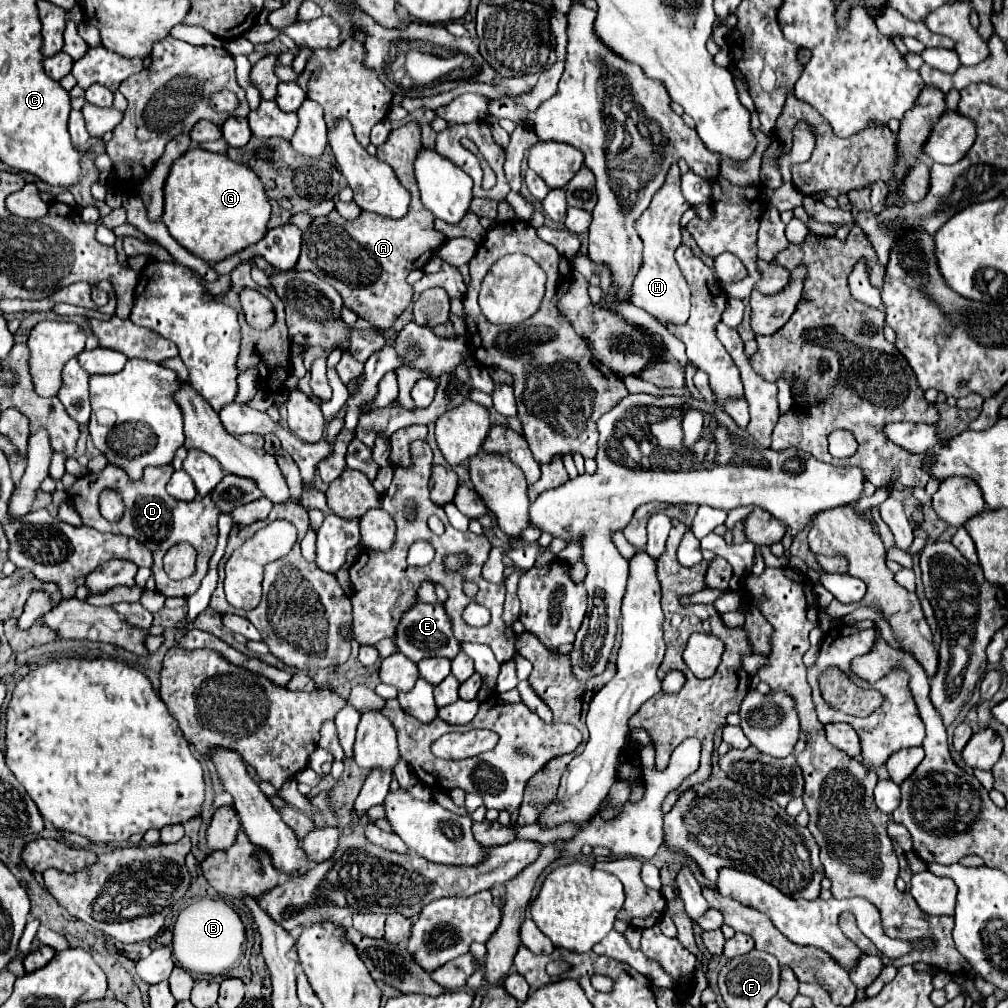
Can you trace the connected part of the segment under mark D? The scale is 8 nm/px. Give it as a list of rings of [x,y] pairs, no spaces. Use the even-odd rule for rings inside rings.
[[[107,464],[101,472],[93,474],[85,474],[81,476],[71,488],[69,488],[69,500],[75,506],[75,510],[79,512],[79,516],[83,518],[83,522],[99,532],[111,532],[111,534],[127,534],[127,536],[137,536],[145,546],[149,546],[149,550],[155,554],[155,562],[153,562],[153,576],[157,582],[157,590],[163,596],[189,596],[189,594],[179,594],[179,592],[191,592],[195,594],[201,586],[203,576],[207,574],[207,566],[209,566],[209,558],[215,552],[217,546],[217,518],[219,518],[219,510],[215,510],[215,504],[211,502],[209,496],[201,498],[197,496],[191,502],[181,502],[175,500],[167,494],[165,486],[169,482],[173,474],[173,466],[157,466],[157,468],[145,468],[141,480],[131,480],[127,476],[125,470],[121,470],[115,464]],[[105,488],[115,488],[123,494],[123,500],[127,502],[127,514],[123,516],[123,520],[115,526],[111,526],[111,522],[107,522],[105,518],[101,518],[99,514],[99,494]],[[177,542],[189,542],[193,544],[193,548],[199,552],[199,572],[195,572],[191,578],[185,578],[181,582],[169,580],[169,576],[163,570],[163,556],[167,552],[169,546],[177,544]]]

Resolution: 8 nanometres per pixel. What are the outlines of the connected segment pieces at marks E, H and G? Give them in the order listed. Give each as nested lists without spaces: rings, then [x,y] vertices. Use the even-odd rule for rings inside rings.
[[[419,602],[419,604],[415,604],[403,616],[403,622],[399,622],[395,642],[397,642],[397,650],[403,652],[413,662],[419,662],[419,660],[431,658],[431,656],[443,656],[443,658],[453,660],[461,652],[461,642],[453,636],[453,624],[451,624],[441,602],[437,602],[437,604]]]
[[[673,164],[669,168],[665,184],[655,192],[649,208],[635,222],[637,234],[643,240],[643,264],[637,270],[637,276],[629,290],[631,304],[645,308],[661,324],[677,324],[677,326],[687,322],[687,314],[689,314],[689,288],[673,256],[681,244],[679,220],[683,212],[689,210],[689,204],[683,198],[679,184],[681,184],[681,172],[679,172],[679,166]]]
[[[191,148],[183,158],[175,160],[171,166],[169,178],[165,182],[165,212],[161,222],[169,228],[169,234],[189,252],[203,258],[209,264],[221,262],[247,246],[259,242],[267,234],[267,222],[271,216],[271,206],[267,202],[267,194],[259,176],[251,172],[245,164],[233,162],[225,154],[213,154],[207,150]]]

